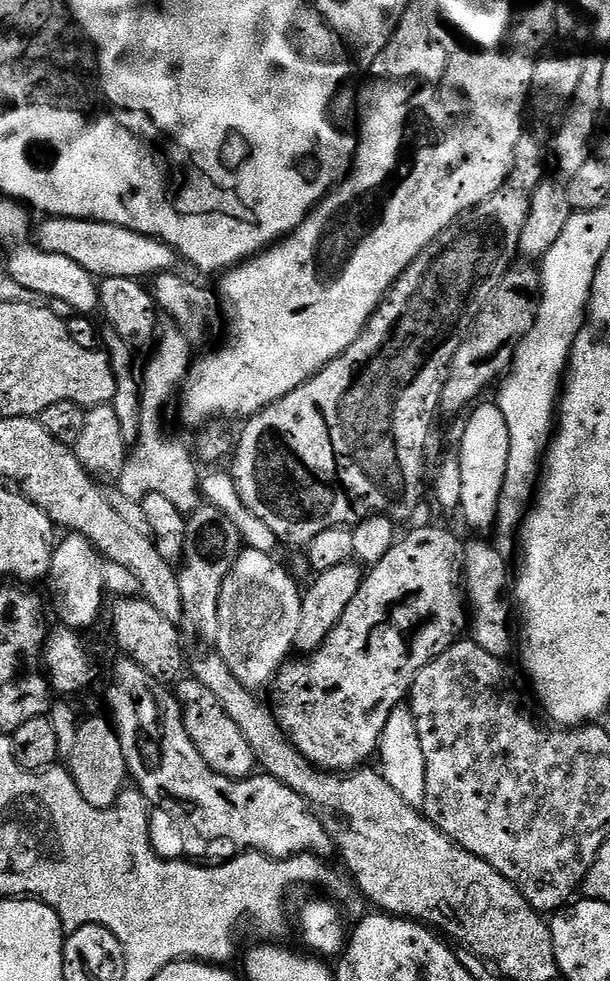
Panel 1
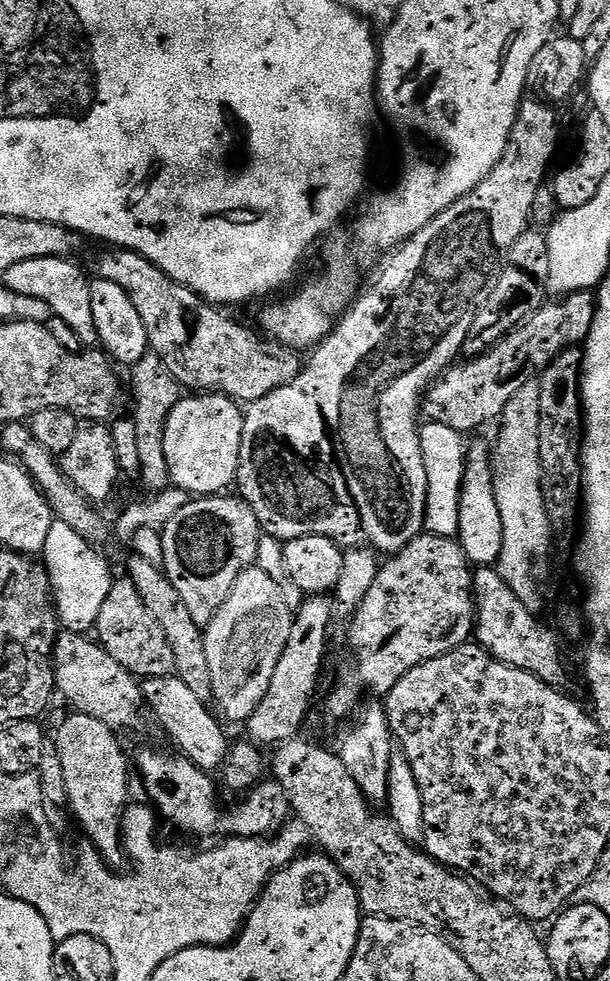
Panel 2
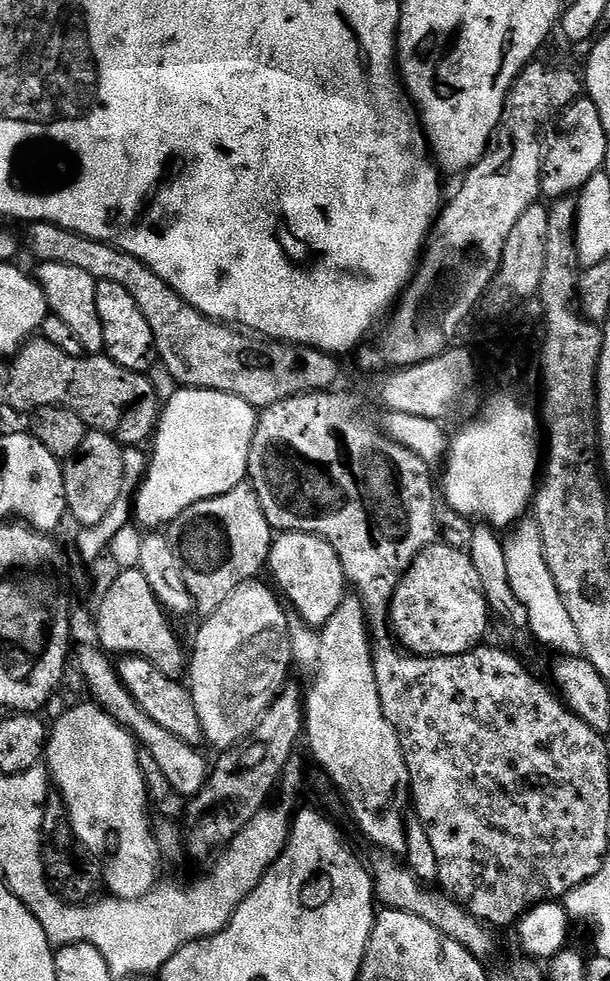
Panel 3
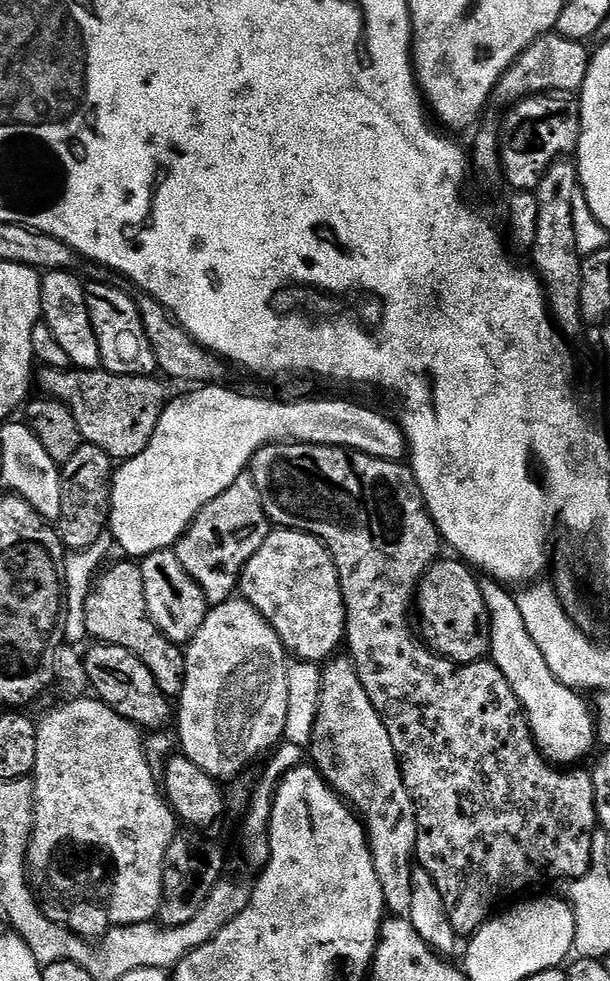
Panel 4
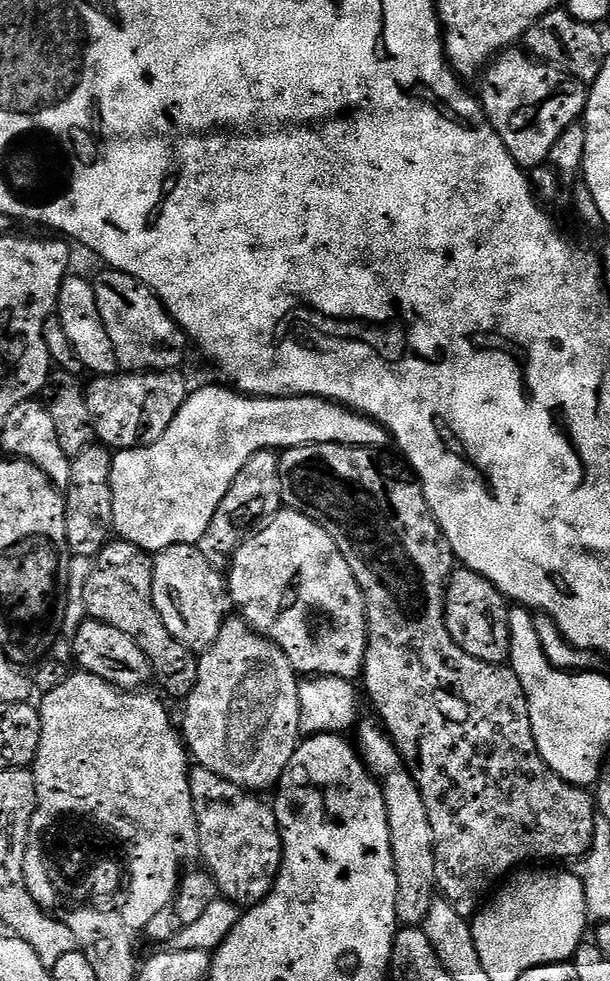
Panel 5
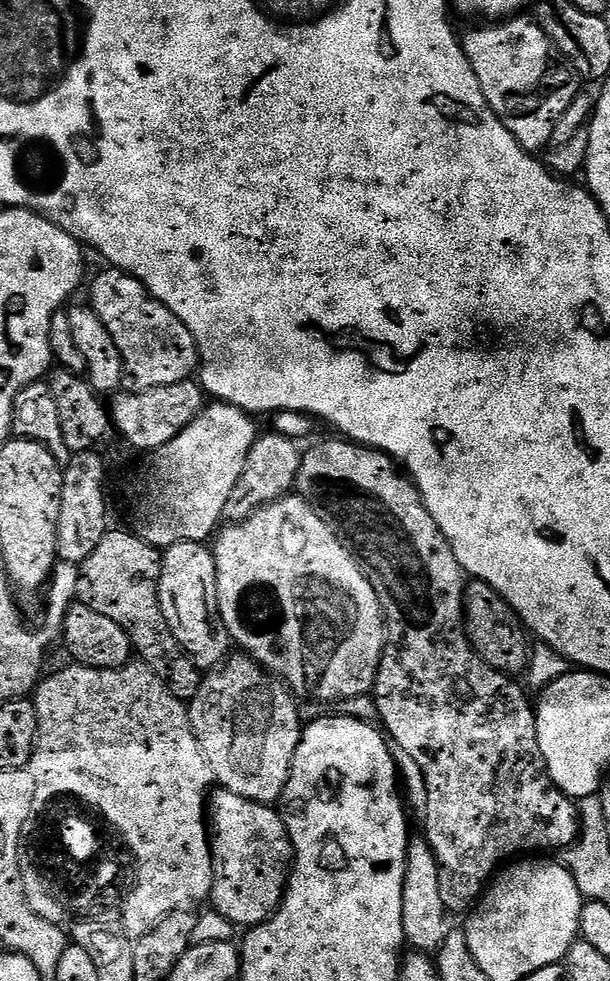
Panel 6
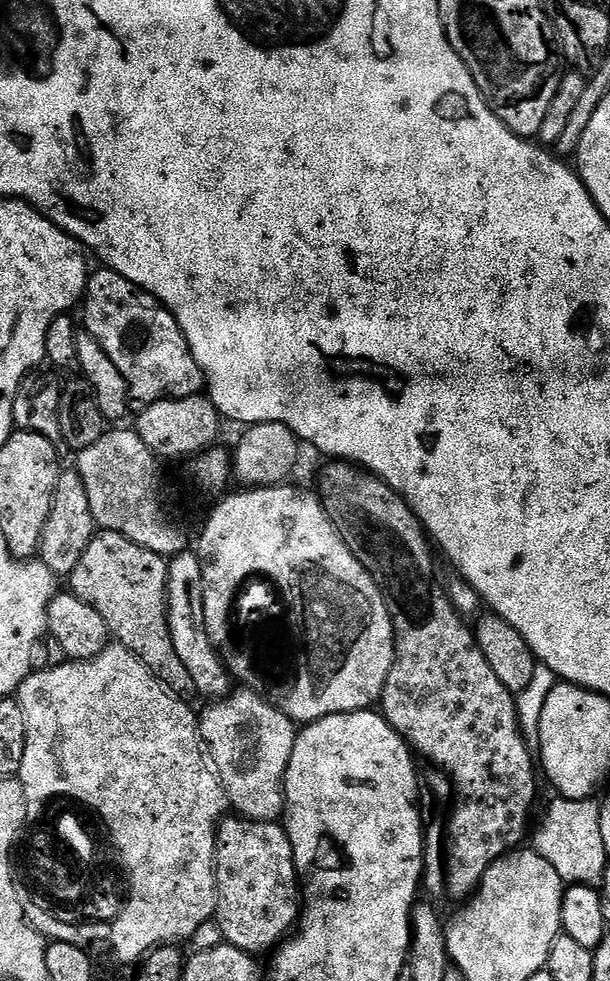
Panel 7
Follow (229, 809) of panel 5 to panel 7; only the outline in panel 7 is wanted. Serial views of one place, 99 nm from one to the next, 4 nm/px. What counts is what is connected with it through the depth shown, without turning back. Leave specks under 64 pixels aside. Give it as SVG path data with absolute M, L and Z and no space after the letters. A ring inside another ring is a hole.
M232 814L232 817L230 816L221 819L216 830L216 914L214 921L220 927L223 939L232 946L237 947L238 950L249 954L268 951L268 953L271 953L277 945L289 939L290 933L297 927L302 911L302 892L298 887L298 873L296 871L296 863L294 862L294 850L290 846L290 838L285 834L283 827L279 823L250 820L241 818L236 814Z

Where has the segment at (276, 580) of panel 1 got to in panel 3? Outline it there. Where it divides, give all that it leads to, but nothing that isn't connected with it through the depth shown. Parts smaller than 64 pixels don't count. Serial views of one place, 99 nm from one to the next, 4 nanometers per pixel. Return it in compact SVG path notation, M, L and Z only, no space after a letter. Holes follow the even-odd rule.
M257 578L239 584L228 595L226 602L222 602L222 606L218 606L218 610L214 610L205 619L208 621L196 632L196 645L192 650L190 648L191 691L199 697L205 709L224 713L226 717L232 715L244 728L250 728L254 732L264 711L289 683L288 671L292 668L292 640L288 637L289 613L281 597L271 587L268 589L262 581L263 579Z

